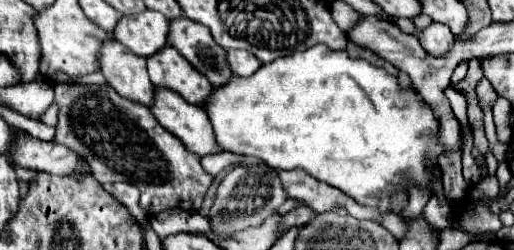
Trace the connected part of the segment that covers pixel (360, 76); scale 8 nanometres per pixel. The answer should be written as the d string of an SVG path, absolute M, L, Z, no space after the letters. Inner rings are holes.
M313 45L307 51L283 57L283 59L275 59L271 63L263 63L259 67L259 71L255 71L255 75L251 77L237 77L233 75L227 83L213 87L211 95L207 97L207 101L203 103L205 113L209 115L211 125L215 127L215 139L219 143L221 149L237 153L237 155L247 155L247 157L257 157L265 163L269 163L275 169L303 169L309 175L313 175L319 181L325 181L337 189L341 189L345 195L353 197L355 201L363 203L363 205L377 205L383 211L389 209L389 193L395 189L403 189L407 187L407 183L419 183L425 177L425 185L429 187L429 173L427 173L427 157L429 157L429 165L437 165L437 155L439 145L437 145L437 121L433 117L433 111L429 109L429 105L423 105L417 101L415 93L411 91L401 91L397 87L397 77L385 73L383 69L367 63L362 59L349 59L345 51L331 51L327 45Z

